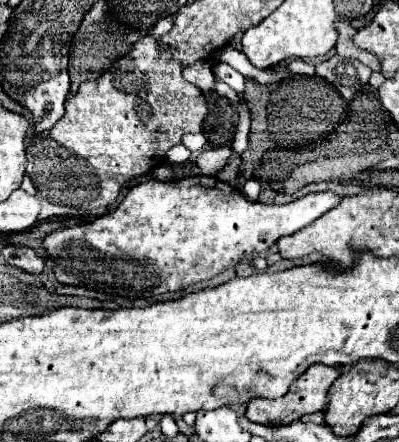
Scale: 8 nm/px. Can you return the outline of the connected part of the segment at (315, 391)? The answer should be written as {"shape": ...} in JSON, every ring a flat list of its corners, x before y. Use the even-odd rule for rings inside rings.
{"shape":[[313,364,311,368,305,370,305,374,301,378,295,380,293,388,283,396,283,398,275,398,275,400,265,400,265,398,255,398,247,404,247,412,245,416,251,422,257,424,291,424,293,420,299,420,303,414,313,414,313,412,323,412,327,408,327,392,333,384,333,380,339,376,339,370,333,366,325,366,325,364]]}

